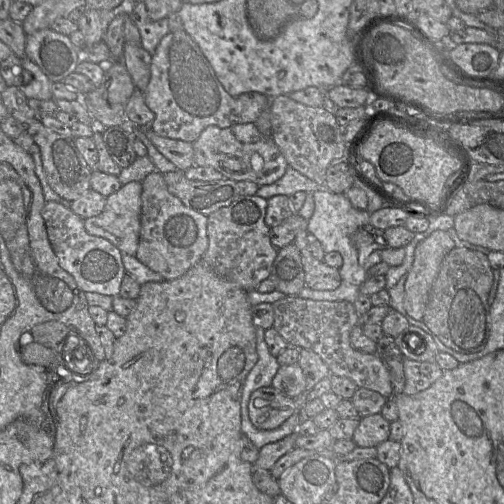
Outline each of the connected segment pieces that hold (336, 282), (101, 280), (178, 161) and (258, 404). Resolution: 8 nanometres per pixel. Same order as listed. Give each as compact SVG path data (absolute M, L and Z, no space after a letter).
M307 230L299 231L293 241L301 254L305 286L313 290L335 290L341 283L339 269L328 266L312 255L307 234Z
M45 201L41 215L60 267L74 278L79 289L83 292L119 296L126 273L120 250L107 239L90 235L84 228L84 219L57 202Z
M149 128L145 129L145 134L156 149L178 170L184 172L195 165L192 143L161 137Z
M271 386L254 390L248 402L249 418L259 430L273 430L295 412L294 399Z

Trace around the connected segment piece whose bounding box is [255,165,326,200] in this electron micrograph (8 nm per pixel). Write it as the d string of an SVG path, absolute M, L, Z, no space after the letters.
M288 165L284 175L280 179L272 184L259 186L255 195L268 200L275 195L290 196L298 191L313 193L321 189L326 188L302 175Z

